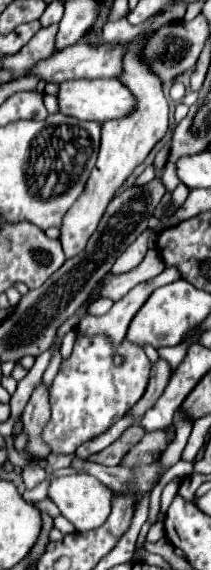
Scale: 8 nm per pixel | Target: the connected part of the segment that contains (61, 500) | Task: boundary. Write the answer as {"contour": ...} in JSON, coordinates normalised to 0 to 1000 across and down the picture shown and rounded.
{"contour":[[[341,832],[341,835],[284,835],[246,839],[227,853],[227,874],[275,888],[284,902],[332,912],[370,933],[436,930],[502,916],[521,902],[521,877],[531,877],[531,860],[483,853],[455,839],[427,839],[417,832]]]}

